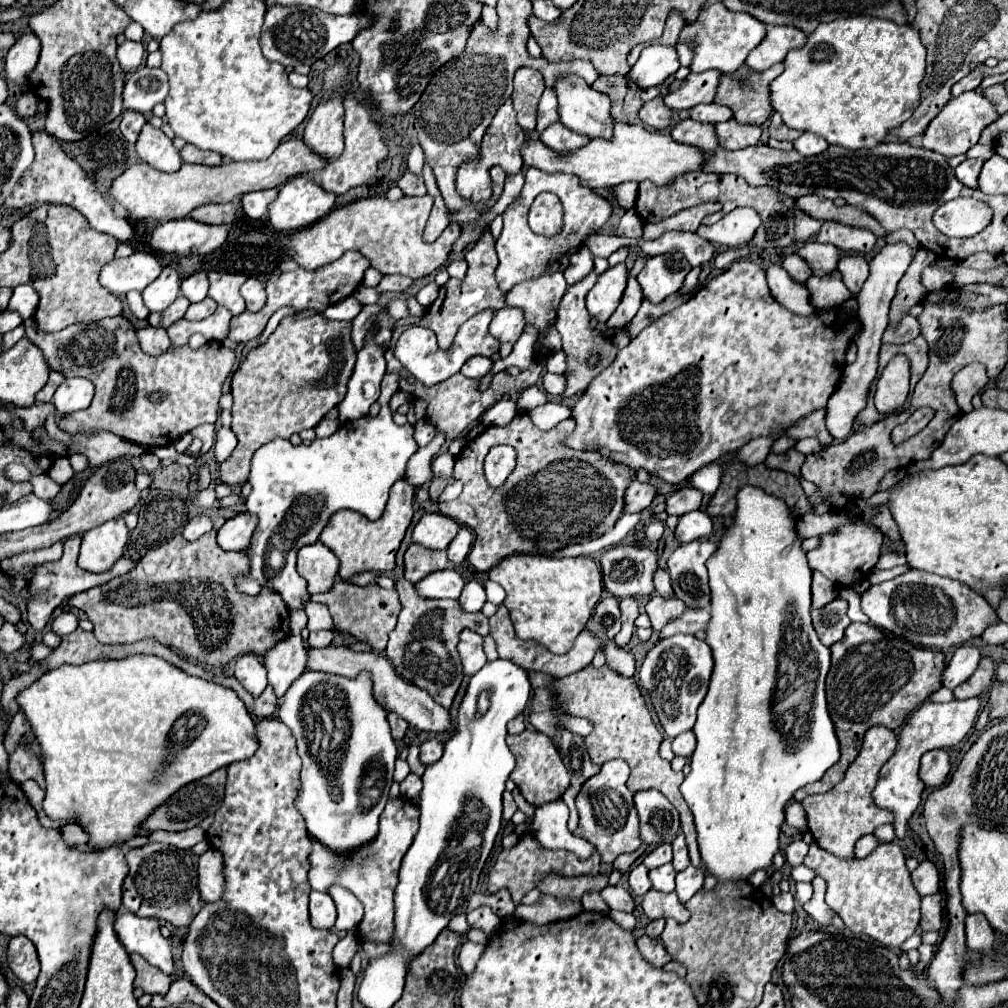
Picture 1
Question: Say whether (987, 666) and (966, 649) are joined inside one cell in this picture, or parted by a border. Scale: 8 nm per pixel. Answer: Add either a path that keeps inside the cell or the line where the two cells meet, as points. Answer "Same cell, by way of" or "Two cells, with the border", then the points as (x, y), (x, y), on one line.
Two cells, with the border (953, 690), (958, 685), (964, 683), (964, 681), (967, 681), (976, 672), (984, 655)

